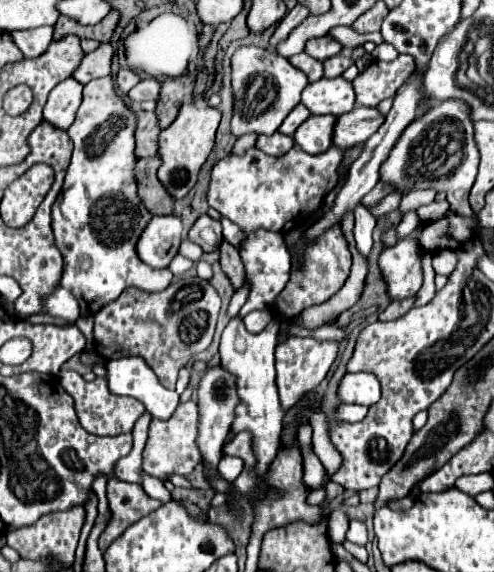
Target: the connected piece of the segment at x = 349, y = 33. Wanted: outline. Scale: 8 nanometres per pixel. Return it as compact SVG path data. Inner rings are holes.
M347 26L334 27L334 29L332 29L328 35L330 35L330 37L334 37L334 39L342 44L343 48L340 52L340 55L346 55L346 57L350 58L353 49L361 44L363 45L367 41L374 42L376 45L383 42L380 32L360 35L351 27Z

